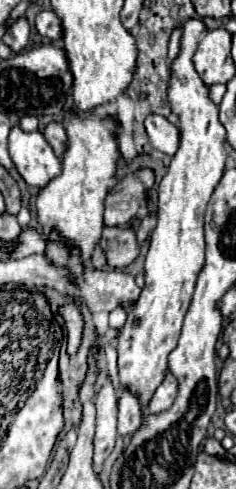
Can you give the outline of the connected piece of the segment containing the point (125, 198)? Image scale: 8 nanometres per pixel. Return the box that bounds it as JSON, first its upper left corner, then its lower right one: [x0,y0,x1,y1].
[104,168,154,226]

